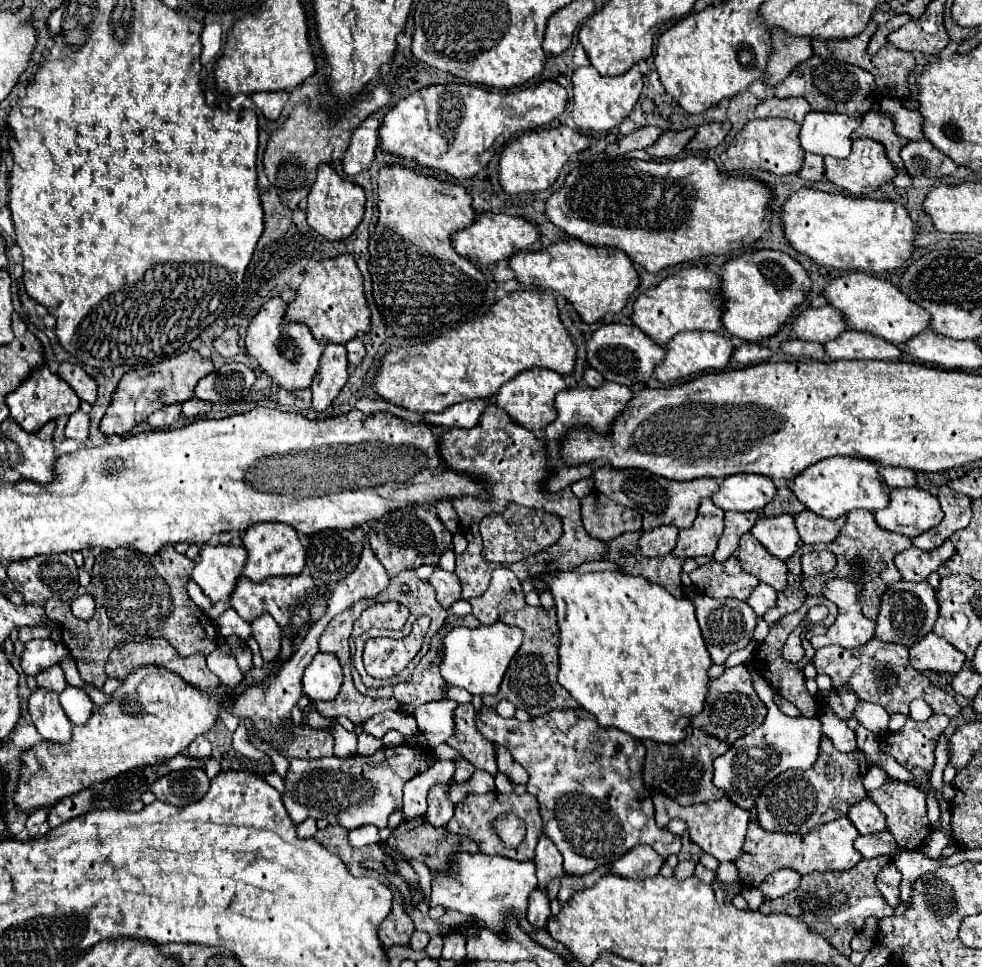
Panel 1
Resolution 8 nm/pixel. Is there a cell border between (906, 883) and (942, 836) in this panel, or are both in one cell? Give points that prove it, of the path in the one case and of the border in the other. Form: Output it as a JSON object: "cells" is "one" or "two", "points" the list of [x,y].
{"cells":"two","points":[[921,850],[921,852],[924,853],[924,855],[926,855],[926,857],[929,857],[930,859],[941,859]]}

